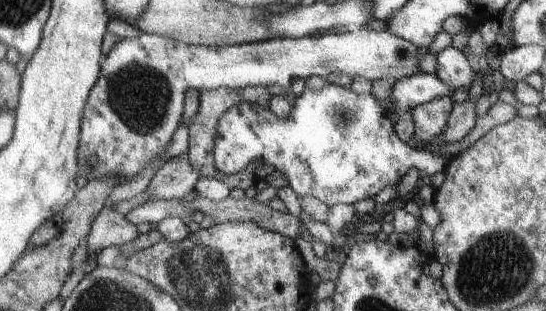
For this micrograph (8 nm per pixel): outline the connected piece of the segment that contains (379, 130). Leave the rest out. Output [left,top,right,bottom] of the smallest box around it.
[213,84,449,207]

